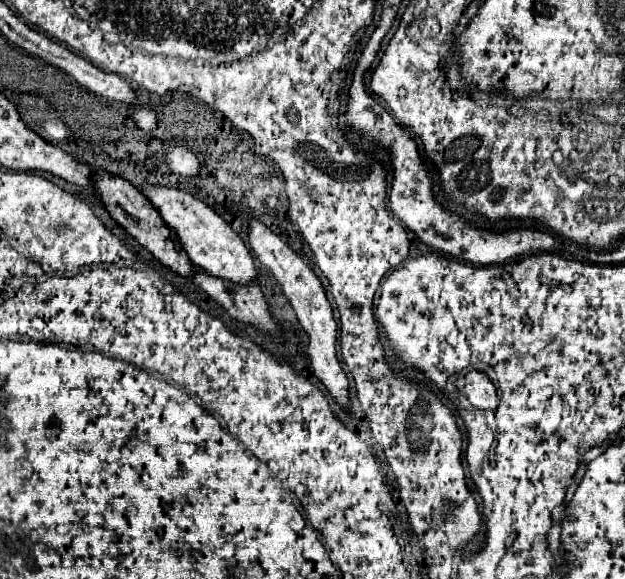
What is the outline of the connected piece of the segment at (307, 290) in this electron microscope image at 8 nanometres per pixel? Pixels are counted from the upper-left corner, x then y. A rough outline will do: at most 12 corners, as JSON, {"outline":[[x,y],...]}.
{"outline":[[249,224],[269,268],[309,334],[315,376],[349,406],[337,322],[315,272],[271,228]]}

